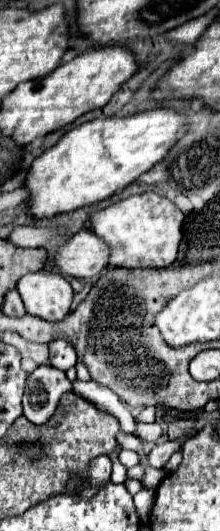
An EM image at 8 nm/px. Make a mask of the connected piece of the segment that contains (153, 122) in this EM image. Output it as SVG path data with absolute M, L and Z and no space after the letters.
M152 109L152 111L130 115L130 117L94 119L90 123L84 123L80 127L66 131L54 147L50 147L48 151L44 151L40 157L34 159L32 167L26 173L24 187L30 191L26 199L28 213L36 219L50 219L52 215L70 213L74 209L94 205L98 201L112 197L118 189L124 189L134 179L138 179L142 173L146 173L150 167L154 167L158 161L162 161L168 149L184 133L184 127L186 127L184 115L172 109Z

